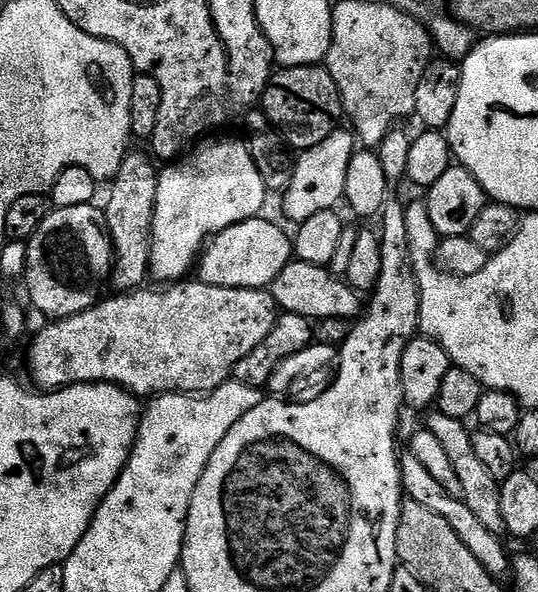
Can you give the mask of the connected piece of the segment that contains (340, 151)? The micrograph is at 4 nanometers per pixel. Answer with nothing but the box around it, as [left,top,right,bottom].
[281,129,356,224]

